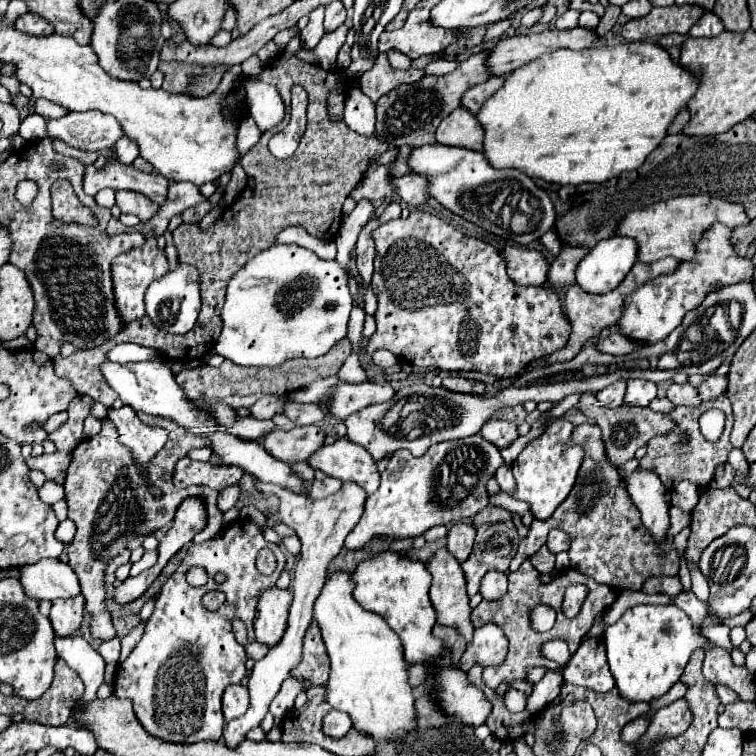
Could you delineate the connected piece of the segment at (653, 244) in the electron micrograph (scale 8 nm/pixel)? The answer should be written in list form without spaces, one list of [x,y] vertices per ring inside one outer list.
[[[685,196],[685,198],[657,202],[657,206],[649,206],[649,210],[637,210],[633,214],[627,214],[625,222],[621,222],[621,230],[617,230],[617,234],[631,236],[637,240],[637,244],[639,244],[637,258],[641,262],[655,262],[665,256],[673,256],[679,262],[685,262],[685,260],[695,258],[697,242],[717,222],[725,224],[727,228],[735,228],[735,226],[747,226],[751,222],[751,218],[745,214],[745,208],[741,204],[725,202],[721,198]]]

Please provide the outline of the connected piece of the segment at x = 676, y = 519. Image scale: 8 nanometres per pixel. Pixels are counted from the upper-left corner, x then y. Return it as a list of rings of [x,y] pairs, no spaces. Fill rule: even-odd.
[[[671,506],[669,514],[671,514],[671,530],[669,530],[669,536],[676,536],[677,532],[680,532],[683,528],[691,524],[691,513],[683,512],[678,507]]]

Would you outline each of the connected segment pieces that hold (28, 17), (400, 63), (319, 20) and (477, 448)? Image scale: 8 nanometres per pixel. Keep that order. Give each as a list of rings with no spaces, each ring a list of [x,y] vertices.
[[[27,12],[27,14],[21,16],[21,18],[17,18],[15,28],[21,30],[21,32],[25,32],[25,34],[39,36],[39,38],[41,38],[41,36],[51,36],[51,34],[53,34],[53,28],[51,28],[41,16],[31,14],[31,12]]]
[[[389,50],[389,52],[387,52],[387,58],[389,58],[391,66],[397,68],[397,70],[409,70],[411,64],[413,64],[413,60],[411,60],[409,56],[405,56],[405,54],[397,52],[397,50]]]
[[[317,6],[313,10],[313,14],[309,14],[309,24],[307,28],[303,28],[303,48],[315,48],[317,42],[321,40],[321,36],[325,34],[323,30],[323,10],[325,6]]]
[[[481,434],[439,442],[419,458],[409,454],[409,450],[397,450],[381,474],[379,490],[367,496],[365,512],[357,526],[349,532],[345,546],[361,548],[373,536],[421,536],[437,524],[455,524],[463,518],[473,518],[489,504],[487,480],[493,478],[497,466],[503,464],[505,462],[499,448],[487,442]]]

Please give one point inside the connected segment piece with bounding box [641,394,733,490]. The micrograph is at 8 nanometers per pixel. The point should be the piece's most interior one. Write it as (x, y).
(696, 461)

